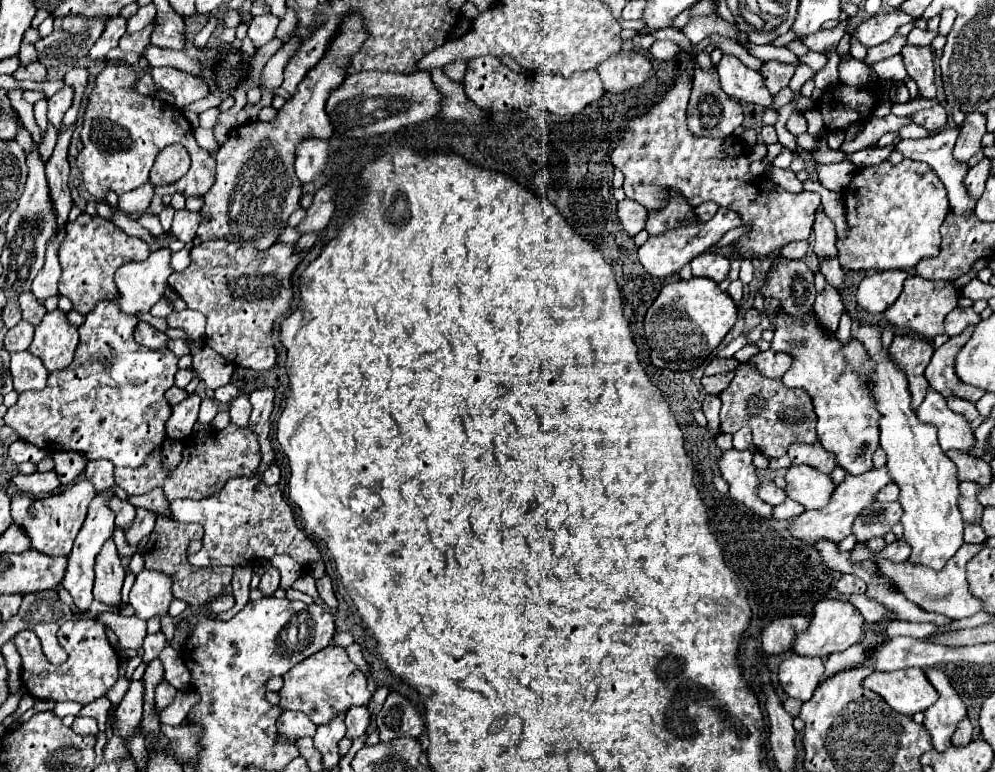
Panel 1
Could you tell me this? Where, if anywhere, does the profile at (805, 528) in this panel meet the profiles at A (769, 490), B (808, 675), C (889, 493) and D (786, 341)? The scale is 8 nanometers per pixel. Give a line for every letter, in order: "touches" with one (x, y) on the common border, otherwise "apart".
A: apart
B: apart
C: touches (881, 489)
D: touches (859, 474)

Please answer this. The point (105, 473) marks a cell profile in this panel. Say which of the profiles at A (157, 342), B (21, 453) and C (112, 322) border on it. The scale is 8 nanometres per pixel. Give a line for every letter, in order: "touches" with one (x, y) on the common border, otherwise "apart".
A: apart
B: apart
C: touches (103, 458)

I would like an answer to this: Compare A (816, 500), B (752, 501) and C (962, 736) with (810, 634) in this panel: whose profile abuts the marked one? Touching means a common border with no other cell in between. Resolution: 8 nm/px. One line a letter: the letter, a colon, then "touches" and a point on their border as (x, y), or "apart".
A: apart
B: apart
C: apart

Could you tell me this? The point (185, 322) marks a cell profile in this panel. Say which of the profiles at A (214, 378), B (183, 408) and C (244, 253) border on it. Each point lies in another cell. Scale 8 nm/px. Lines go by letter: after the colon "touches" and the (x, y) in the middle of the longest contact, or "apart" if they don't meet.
A: touches (194, 340)
B: apart
C: touches (204, 319)

